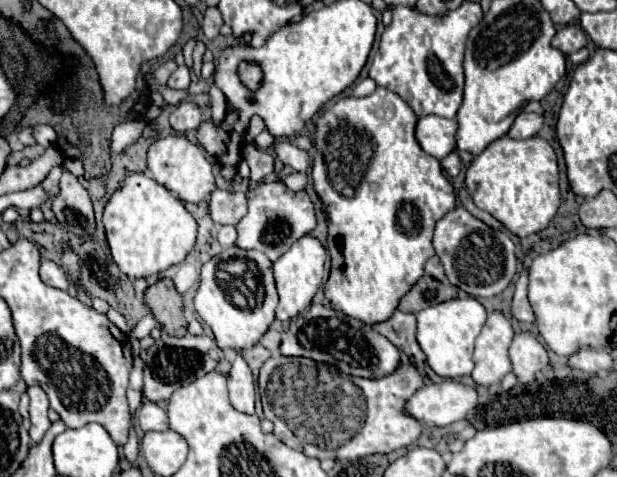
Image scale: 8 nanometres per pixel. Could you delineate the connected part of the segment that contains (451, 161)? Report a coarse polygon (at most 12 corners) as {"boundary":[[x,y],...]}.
{"boundary":[[456,152],[448,154],[442,168],[450,178],[460,174],[462,162]]}

